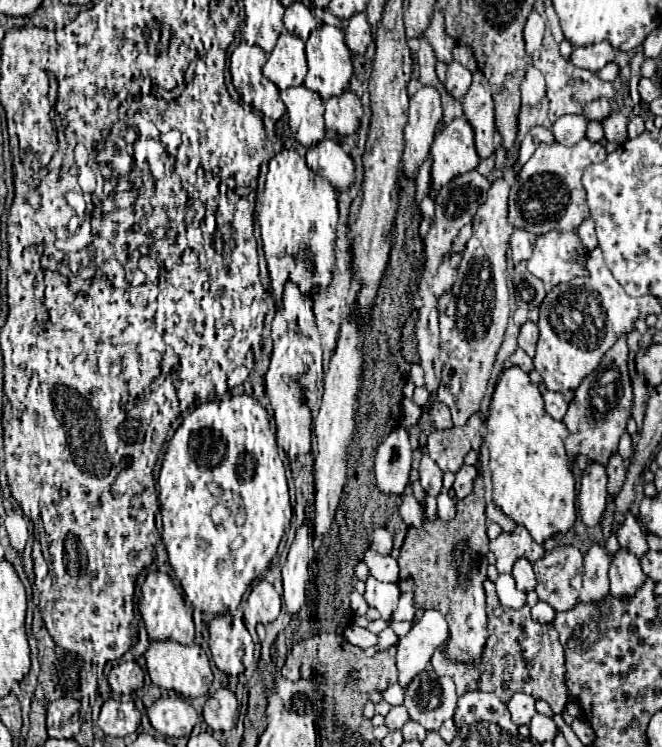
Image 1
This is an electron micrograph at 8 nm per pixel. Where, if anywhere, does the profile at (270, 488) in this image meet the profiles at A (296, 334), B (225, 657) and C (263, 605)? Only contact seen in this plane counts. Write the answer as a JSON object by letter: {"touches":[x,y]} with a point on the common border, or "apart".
{"A":{"touches":[277,444]},"B":{"touches":[222,613]},"C":{"touches":[251,585]}}

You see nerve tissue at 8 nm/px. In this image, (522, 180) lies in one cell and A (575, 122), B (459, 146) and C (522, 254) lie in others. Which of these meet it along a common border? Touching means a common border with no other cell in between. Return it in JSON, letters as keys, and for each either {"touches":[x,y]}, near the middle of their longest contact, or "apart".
{"A":{"touches":[569,145]},"B":"apart","C":{"touches":[525,230]}}

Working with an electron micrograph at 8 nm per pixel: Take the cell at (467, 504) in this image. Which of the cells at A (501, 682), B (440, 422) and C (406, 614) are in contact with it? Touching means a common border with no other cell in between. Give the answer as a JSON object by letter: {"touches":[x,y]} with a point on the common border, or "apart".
{"A":{"touches":[487,632]},"B":"apart","C":{"touches":[413,598]}}

